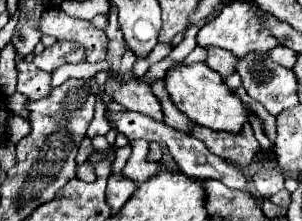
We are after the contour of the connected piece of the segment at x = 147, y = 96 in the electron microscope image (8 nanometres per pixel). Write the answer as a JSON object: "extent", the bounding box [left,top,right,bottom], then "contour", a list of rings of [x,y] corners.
{"extent":[106,78,164,122],"contour":[[[108,78],[106,92],[112,100],[122,104],[126,110],[140,112],[140,114],[146,114],[158,122],[164,122],[164,112],[162,112],[160,100],[154,96],[150,84],[140,84],[136,80],[118,84],[118,82],[112,82],[112,78]]]}

